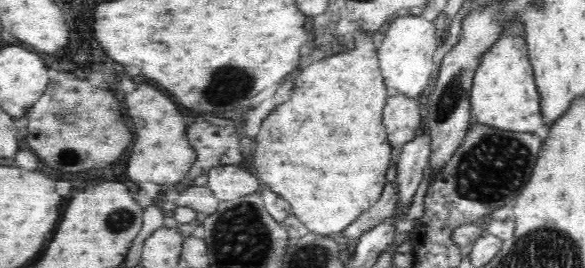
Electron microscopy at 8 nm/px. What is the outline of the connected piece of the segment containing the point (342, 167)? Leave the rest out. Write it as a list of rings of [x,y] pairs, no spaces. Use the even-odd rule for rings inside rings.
[[[354,31],[354,48],[336,53],[319,62],[311,62],[295,72],[292,88],[285,104],[277,104],[259,126],[252,146],[252,162],[262,186],[285,198],[293,206],[293,214],[305,229],[329,237],[341,234],[361,212],[365,212],[379,196],[391,162],[391,144],[381,124],[383,104],[388,96],[382,77],[372,34]]]

